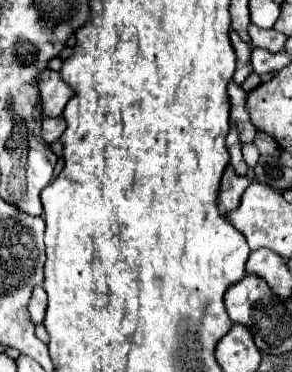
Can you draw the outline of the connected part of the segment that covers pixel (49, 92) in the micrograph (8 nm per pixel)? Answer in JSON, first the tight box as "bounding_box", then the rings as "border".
{"bounding_box":[39,69,73,117],"border":[[[45,69],[41,71],[39,79],[39,97],[41,97],[41,113],[45,117],[59,117],[73,97],[73,89],[65,85],[57,71]]]}

